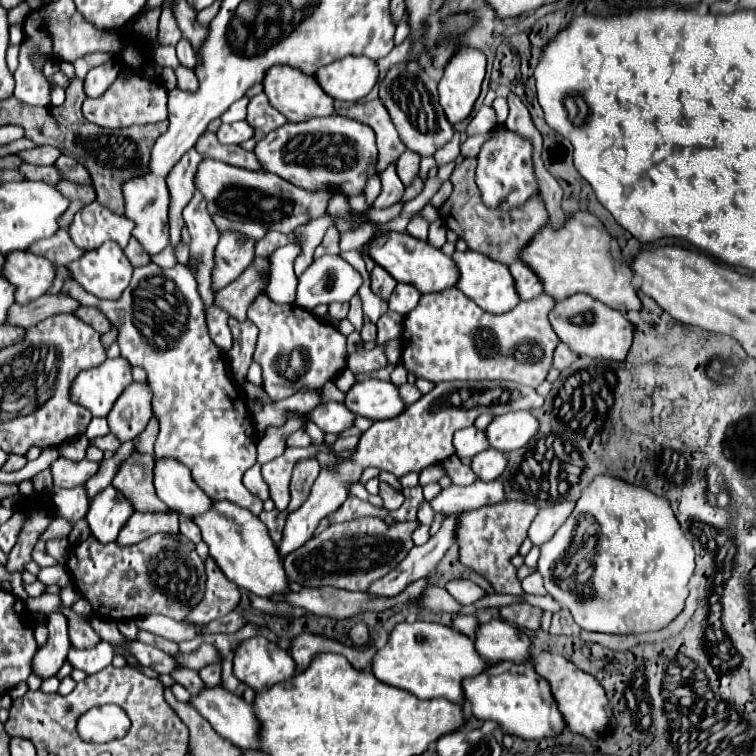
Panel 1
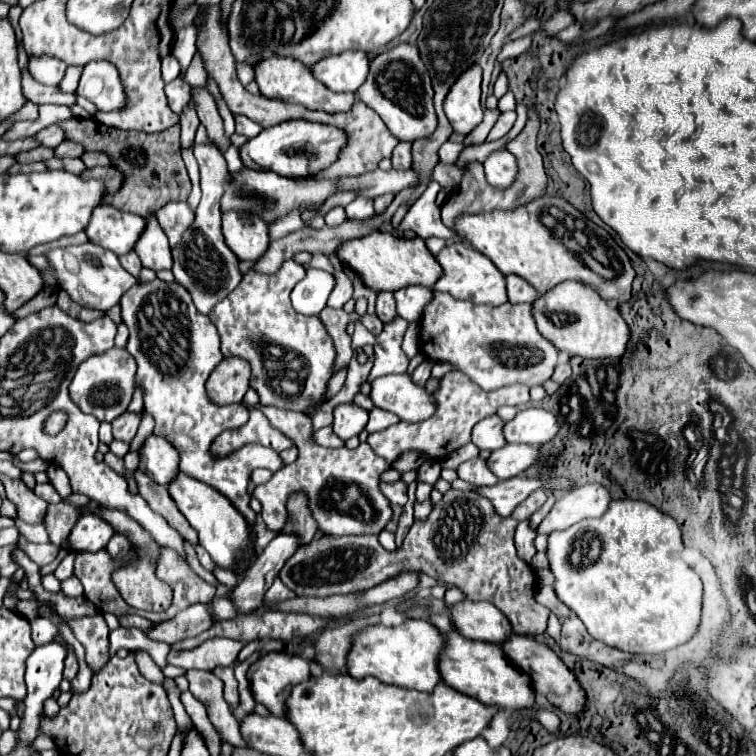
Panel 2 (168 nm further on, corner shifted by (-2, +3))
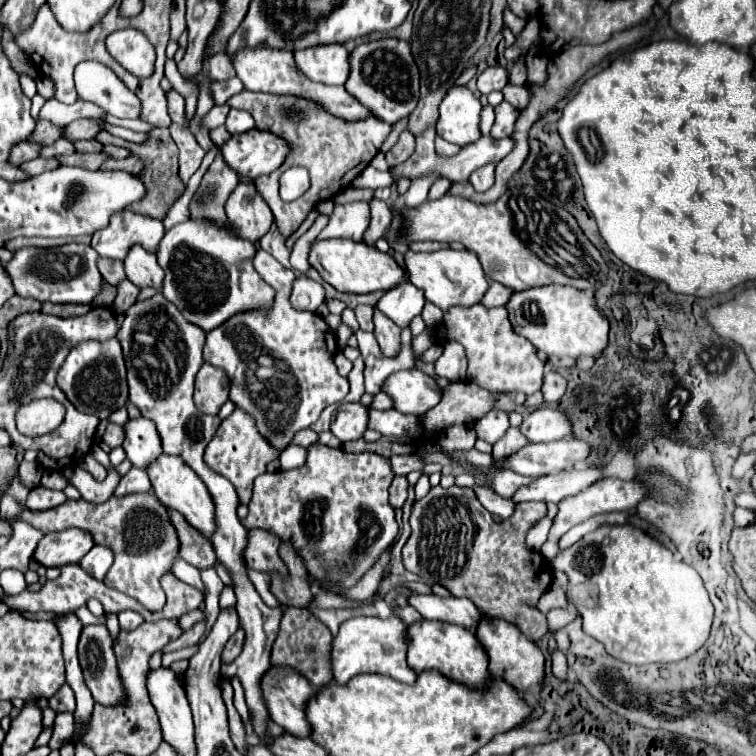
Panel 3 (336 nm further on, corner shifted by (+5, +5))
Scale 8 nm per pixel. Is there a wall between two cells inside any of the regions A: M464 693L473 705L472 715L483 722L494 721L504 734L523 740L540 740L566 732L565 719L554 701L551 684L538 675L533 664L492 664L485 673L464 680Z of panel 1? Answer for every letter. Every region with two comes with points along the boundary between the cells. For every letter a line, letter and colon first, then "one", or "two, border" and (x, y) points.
A: one

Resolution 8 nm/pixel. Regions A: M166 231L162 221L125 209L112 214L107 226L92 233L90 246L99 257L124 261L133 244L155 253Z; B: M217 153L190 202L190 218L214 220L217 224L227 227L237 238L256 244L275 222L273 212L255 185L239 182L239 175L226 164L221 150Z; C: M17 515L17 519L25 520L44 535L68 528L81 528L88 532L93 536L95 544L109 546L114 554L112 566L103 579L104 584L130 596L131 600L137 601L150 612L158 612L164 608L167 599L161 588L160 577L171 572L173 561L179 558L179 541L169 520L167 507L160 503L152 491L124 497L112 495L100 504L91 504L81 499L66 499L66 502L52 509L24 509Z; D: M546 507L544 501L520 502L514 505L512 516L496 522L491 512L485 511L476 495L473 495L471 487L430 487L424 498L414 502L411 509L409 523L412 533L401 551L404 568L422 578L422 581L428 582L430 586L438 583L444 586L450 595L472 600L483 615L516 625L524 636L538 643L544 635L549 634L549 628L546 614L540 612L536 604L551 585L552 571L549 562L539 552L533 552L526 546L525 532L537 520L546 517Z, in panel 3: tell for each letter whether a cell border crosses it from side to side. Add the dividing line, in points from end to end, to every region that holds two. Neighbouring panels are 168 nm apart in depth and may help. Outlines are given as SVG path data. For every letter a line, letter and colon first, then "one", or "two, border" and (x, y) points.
A: one
B: two, border (239, 182), (228, 194), (224, 203), (223, 209), (227, 226)
C: one
D: one

